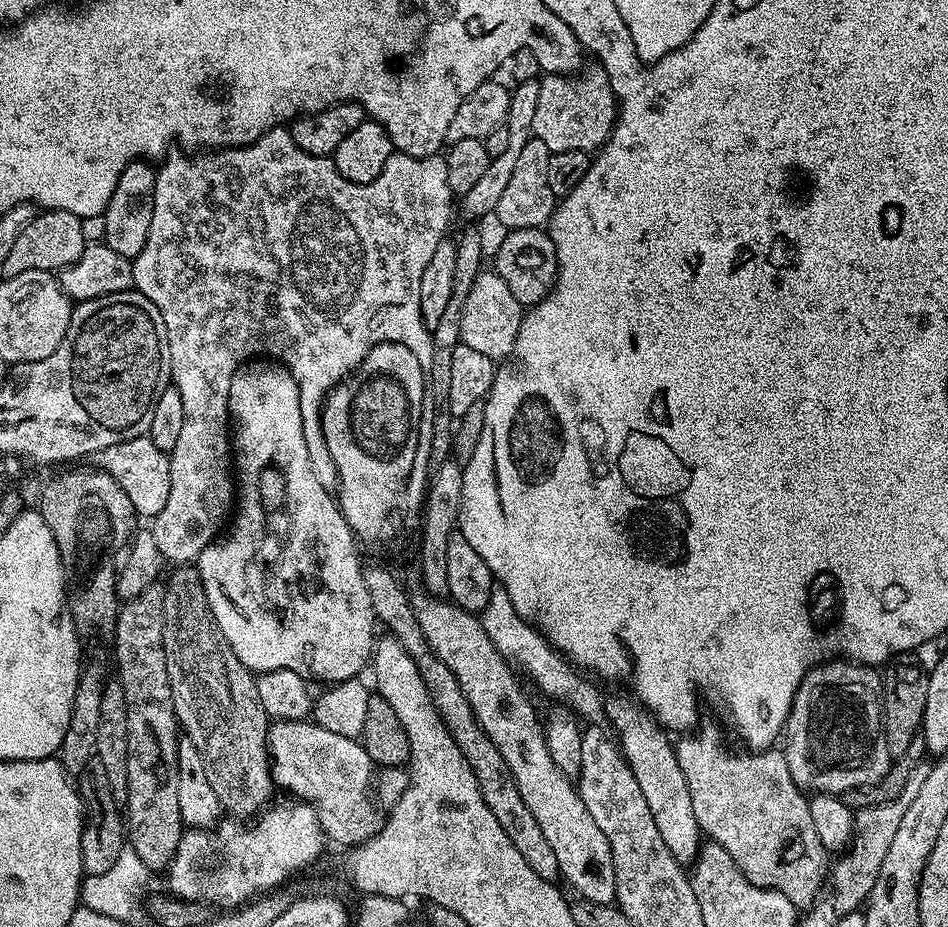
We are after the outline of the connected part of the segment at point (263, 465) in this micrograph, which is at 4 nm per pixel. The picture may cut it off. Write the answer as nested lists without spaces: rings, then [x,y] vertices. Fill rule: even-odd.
[[[245,363],[232,373],[228,415],[234,433],[238,499],[230,527],[202,550],[194,566],[202,578],[218,630],[222,630],[234,654],[246,661],[253,673],[281,668],[327,682],[354,679],[363,673],[363,668],[365,671],[369,667],[374,647],[374,636],[371,636],[374,620],[363,581],[362,561],[356,553],[358,540],[340,512],[333,493],[318,482],[310,466],[306,438],[302,434],[298,382],[294,382],[283,363],[272,363],[276,364]],[[240,628],[264,628],[264,656],[260,652],[248,656],[248,640],[240,636]]]

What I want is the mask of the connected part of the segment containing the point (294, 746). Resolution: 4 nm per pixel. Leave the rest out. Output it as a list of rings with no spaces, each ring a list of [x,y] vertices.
[[[280,720],[269,725],[268,750],[273,783],[311,804],[320,829],[331,843],[355,847],[380,832],[386,818],[371,796],[376,765],[361,741],[330,732],[312,720]]]

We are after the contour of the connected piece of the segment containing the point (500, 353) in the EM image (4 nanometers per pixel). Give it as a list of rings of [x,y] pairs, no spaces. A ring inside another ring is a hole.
[[[494,270],[481,271],[479,278],[470,286],[470,294],[466,294],[462,306],[462,326],[460,327],[460,339],[466,346],[471,346],[486,358],[494,362],[503,361],[511,357],[520,322],[526,315],[525,309],[510,294],[510,286]]]

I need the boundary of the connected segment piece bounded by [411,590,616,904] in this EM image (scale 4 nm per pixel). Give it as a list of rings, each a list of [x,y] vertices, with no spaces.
[[[423,590],[417,592],[417,596],[411,597],[411,606],[430,650],[436,652],[438,658],[453,671],[461,684],[462,693],[473,708],[477,722],[501,752],[509,773],[513,776],[514,784],[521,794],[522,801],[534,814],[535,821],[538,822],[544,837],[549,842],[550,850],[557,859],[559,874],[564,875],[572,883],[577,897],[595,904],[613,903],[616,898],[616,883],[614,882],[614,854],[610,850],[610,842],[606,842],[606,834],[598,830],[594,818],[590,815],[590,810],[586,810],[577,785],[560,772],[558,766],[554,764],[551,752],[547,749],[545,725],[541,717],[536,717],[536,708],[528,701],[527,694],[520,689],[519,682],[512,677],[513,665],[504,659],[504,655],[496,649],[494,642],[490,642],[490,634],[486,634],[486,630],[480,624],[479,615],[468,612],[465,608],[460,608],[447,599],[429,596]]]

